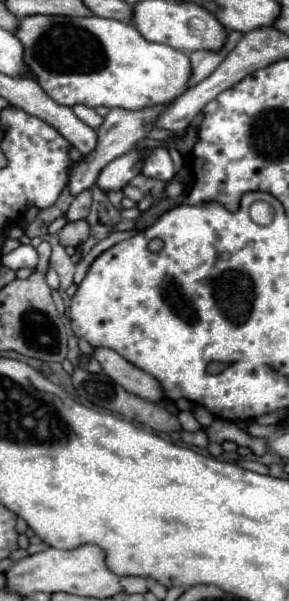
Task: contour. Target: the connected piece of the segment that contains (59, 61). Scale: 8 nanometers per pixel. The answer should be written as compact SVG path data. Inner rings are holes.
M26 16L16 28L16 38L24 46L24 66L42 90L62 106L86 104L92 108L126 108L166 104L186 92L190 78L190 58L166 44L148 42L128 22L84 16Z

